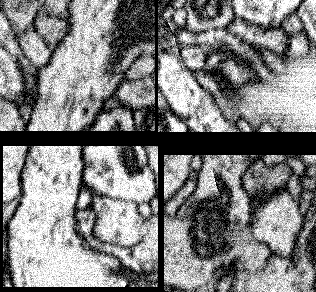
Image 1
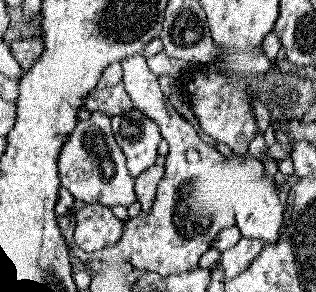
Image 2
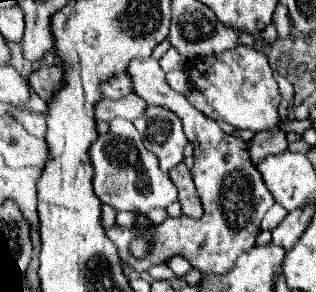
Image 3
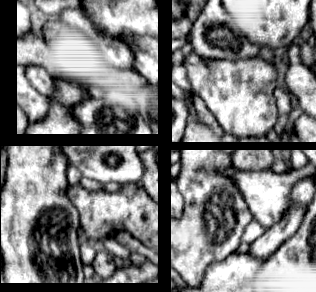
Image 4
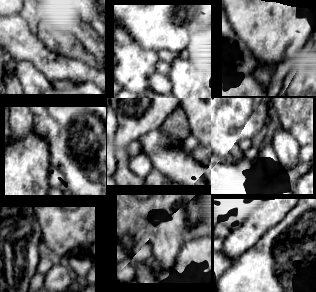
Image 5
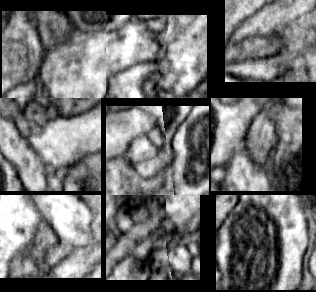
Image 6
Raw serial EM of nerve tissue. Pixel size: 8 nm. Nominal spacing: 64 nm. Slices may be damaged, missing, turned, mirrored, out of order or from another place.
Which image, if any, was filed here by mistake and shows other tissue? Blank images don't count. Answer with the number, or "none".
none

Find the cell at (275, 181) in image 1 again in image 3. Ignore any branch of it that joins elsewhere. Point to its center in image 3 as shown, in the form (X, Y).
(262, 145)

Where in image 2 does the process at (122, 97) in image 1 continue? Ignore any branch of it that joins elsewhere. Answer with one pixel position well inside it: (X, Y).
(115, 101)

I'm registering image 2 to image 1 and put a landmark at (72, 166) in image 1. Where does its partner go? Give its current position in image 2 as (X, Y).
(47, 173)

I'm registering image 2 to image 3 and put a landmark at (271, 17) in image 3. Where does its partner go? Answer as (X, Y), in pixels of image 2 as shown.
(266, 40)

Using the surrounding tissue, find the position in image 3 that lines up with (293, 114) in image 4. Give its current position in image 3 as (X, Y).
(296, 98)

